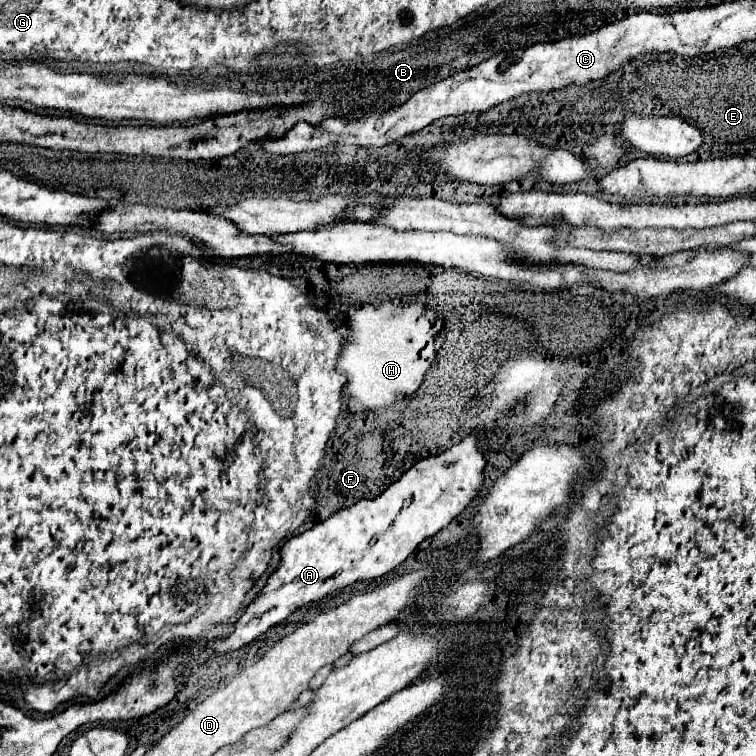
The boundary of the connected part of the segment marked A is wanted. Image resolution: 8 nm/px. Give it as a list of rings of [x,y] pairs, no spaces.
[[[468,436],[460,444],[446,450],[444,454],[430,456],[430,458],[416,462],[414,468],[410,468],[406,474],[402,474],[402,478],[398,482],[394,482],[378,498],[360,500],[354,506],[336,512],[326,522],[320,522],[314,528],[310,528],[298,536],[292,536],[280,550],[280,556],[282,556],[280,568],[268,578],[268,584],[262,588],[258,598],[248,606],[248,610],[236,622],[230,638],[226,638],[224,642],[210,642],[208,646],[216,652],[230,652],[240,646],[246,646],[248,642],[252,642],[254,638],[264,634],[268,628],[272,628],[274,624],[288,618],[300,606],[304,606],[312,600],[320,600],[320,598],[332,594],[334,590],[344,588],[356,580],[378,578],[378,576],[384,576],[386,572],[394,570],[400,562],[404,562],[414,552],[414,548],[424,538],[434,536],[438,530],[448,526],[472,502],[472,498],[480,492],[480,488],[484,484],[484,466],[486,466],[486,458],[480,450],[480,438]]]

